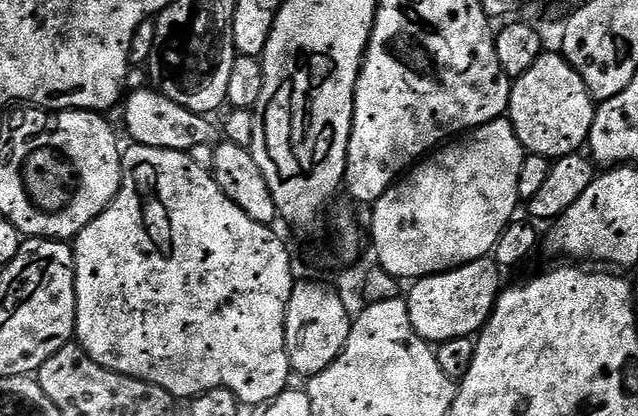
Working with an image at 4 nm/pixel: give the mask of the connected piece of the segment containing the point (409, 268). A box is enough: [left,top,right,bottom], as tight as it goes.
[370,117,525,281]

